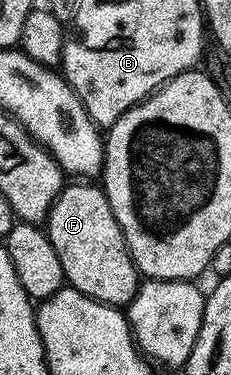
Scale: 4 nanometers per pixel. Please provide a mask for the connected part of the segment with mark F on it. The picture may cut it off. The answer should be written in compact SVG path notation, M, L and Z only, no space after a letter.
M85 182L82 188L62 187L47 221L47 235L63 266L68 287L100 300L102 304L127 306L139 287L137 265L133 263L125 236L105 197L104 187Z

